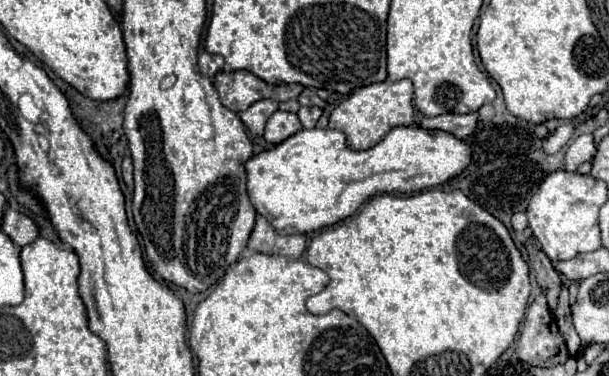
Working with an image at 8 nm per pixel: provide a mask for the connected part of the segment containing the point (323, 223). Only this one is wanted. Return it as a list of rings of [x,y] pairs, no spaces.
[[[396,127],[380,143],[366,151],[352,151],[344,143],[344,133],[336,129],[300,129],[282,143],[250,157],[246,169],[246,189],[258,215],[274,225],[276,233],[312,233],[330,227],[358,211],[358,207],[376,193],[416,193],[436,187],[462,173],[470,163],[470,147],[446,131],[428,131],[422,127]]]

